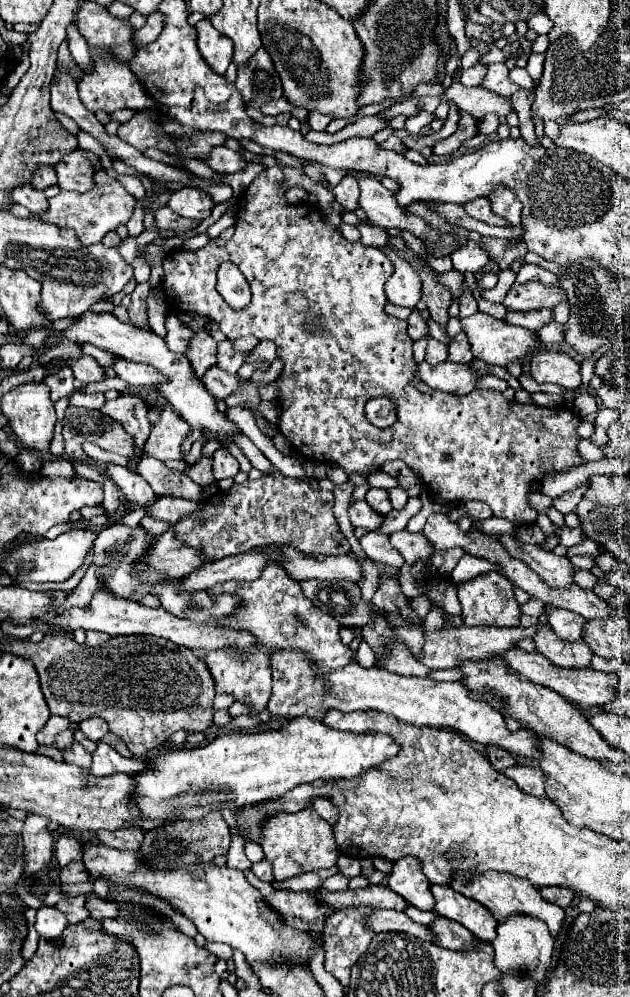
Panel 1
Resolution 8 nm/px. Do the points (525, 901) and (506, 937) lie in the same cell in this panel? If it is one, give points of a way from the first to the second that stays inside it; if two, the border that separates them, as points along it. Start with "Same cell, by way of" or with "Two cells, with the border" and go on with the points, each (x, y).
Two cells, with the border (498, 923), (504, 923), (507, 919), (510, 919), (511, 915), (526, 915), (530, 918), (540, 919), (546, 923), (549, 933), (554, 940)

